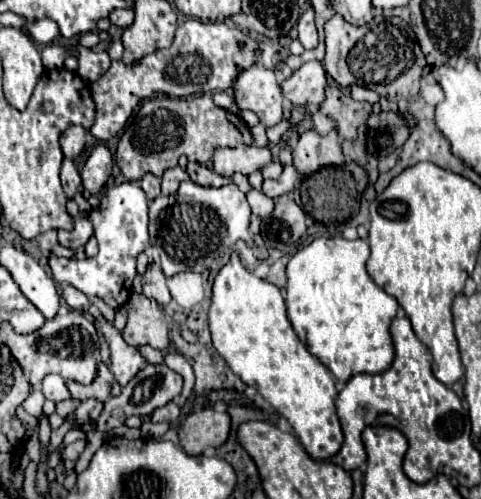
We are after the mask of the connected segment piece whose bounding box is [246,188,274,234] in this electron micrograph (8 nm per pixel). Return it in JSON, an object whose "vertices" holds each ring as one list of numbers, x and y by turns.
{"vertices":[[252,188,246,196,248,196,248,204,250,204,250,208,252,208,250,230,252,230,254,234,258,234,258,232,260,232,260,222,262,222,262,218,268,216,268,214,272,212,272,208,274,208,274,198,264,196,262,190,254,190,254,188]]}

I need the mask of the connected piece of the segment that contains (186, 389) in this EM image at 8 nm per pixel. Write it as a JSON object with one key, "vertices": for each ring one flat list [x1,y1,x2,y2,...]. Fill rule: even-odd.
{"vertices":[[165,353,164,362,169,368,183,377,182,392,179,397,174,399,174,402,179,407,182,407,193,393,195,384,194,371,187,359,181,354]]}

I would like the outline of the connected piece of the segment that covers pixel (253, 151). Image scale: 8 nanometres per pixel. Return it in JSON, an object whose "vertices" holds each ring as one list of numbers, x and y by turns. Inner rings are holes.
{"vertices":[[246,146,244,148,216,148,214,152,214,170,224,176,232,176,234,172,252,174,254,170,260,170,272,160,270,148,258,148,258,146]]}

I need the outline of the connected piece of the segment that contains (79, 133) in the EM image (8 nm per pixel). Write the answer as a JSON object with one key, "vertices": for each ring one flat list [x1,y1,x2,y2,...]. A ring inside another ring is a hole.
{"vertices":[[76,124,68,126,62,132,60,146,62,146,62,152,64,152,66,158,72,160,72,158,76,158,82,152,82,148,84,148,84,134,86,134,86,130,82,126,76,126]]}

